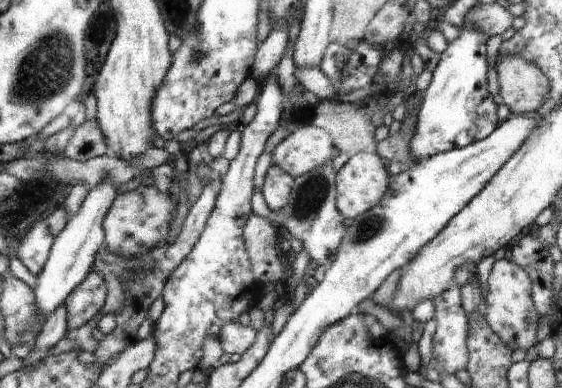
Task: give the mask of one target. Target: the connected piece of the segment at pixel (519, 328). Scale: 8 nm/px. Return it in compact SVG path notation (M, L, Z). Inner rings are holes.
M497 260L487 278L487 296L485 296L486 322L502 338L510 350L528 351L536 343L535 332L541 316L535 312L534 300L531 300L531 282L529 272L513 260Z

